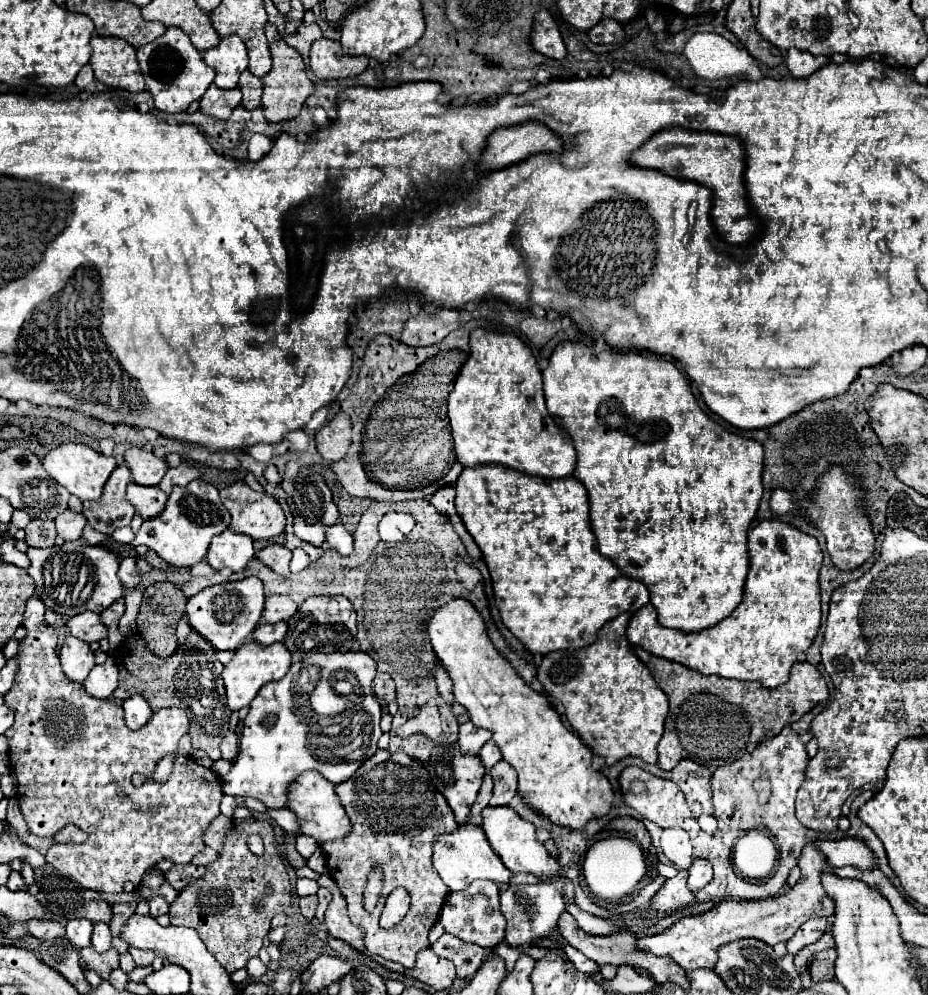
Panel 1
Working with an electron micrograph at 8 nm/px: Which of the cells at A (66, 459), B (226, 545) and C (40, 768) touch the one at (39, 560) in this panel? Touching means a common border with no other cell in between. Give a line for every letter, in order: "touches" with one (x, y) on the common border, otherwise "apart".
A: apart
B: apart
C: touches (41, 601)

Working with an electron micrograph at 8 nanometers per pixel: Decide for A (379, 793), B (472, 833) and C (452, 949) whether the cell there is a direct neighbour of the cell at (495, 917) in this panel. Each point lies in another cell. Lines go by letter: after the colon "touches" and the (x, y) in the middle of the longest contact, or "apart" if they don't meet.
A: touches (442, 905)
B: touches (476, 880)
C: touches (467, 942)

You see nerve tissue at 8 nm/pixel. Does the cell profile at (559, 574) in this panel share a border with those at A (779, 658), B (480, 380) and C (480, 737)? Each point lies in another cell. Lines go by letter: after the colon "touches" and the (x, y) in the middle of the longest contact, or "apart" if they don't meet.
A: touches (641, 607)
B: touches (518, 470)
C: apart

